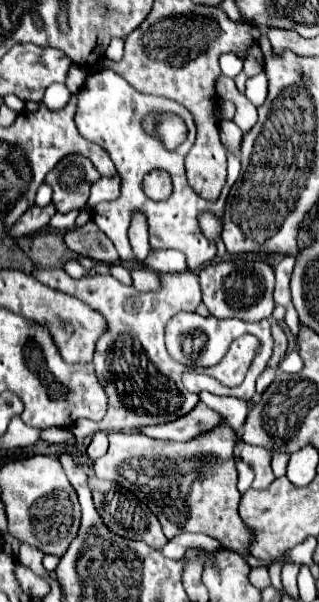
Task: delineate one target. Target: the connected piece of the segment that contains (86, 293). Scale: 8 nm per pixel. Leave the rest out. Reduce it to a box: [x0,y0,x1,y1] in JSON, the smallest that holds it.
[33,268,201,438]

